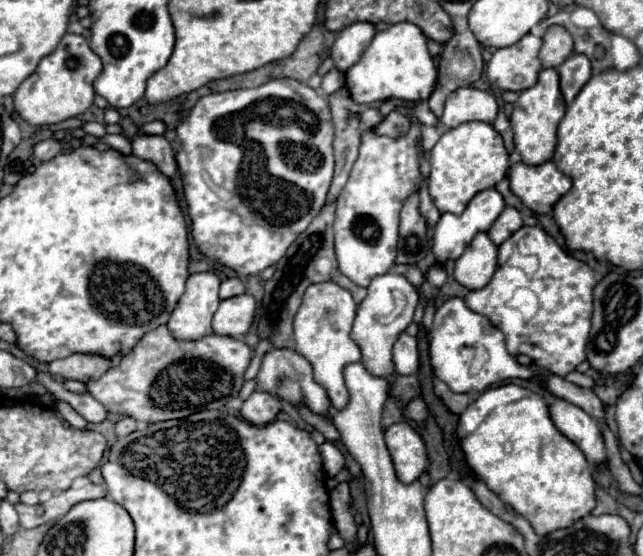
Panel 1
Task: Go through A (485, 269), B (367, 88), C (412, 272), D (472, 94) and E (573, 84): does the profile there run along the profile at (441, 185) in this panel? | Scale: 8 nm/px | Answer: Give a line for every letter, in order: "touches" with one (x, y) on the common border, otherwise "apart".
A: apart
B: apart
C: apart
D: touches (467, 121)
E: apart

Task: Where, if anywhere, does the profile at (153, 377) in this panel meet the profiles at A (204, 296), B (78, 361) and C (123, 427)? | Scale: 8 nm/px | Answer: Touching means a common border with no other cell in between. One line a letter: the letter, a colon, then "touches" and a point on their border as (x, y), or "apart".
A: touches (184, 340)
B: touches (100, 376)
C: touches (130, 416)

